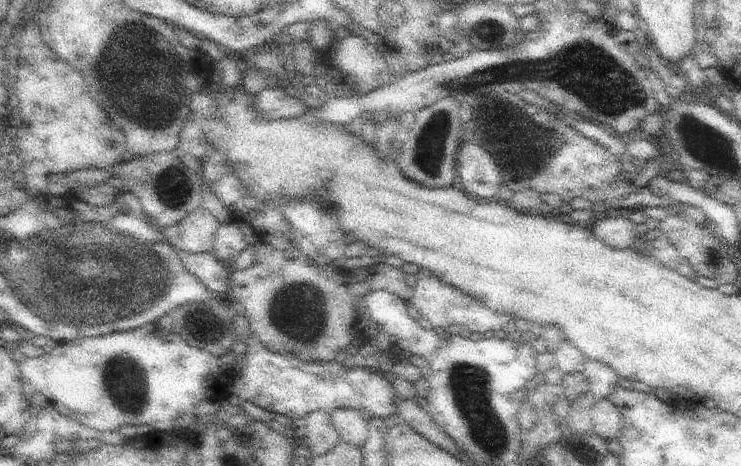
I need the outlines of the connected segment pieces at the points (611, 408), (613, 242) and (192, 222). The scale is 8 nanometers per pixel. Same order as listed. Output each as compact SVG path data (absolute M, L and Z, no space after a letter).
M610 399L599 400L592 408L594 432L604 440L620 440L622 436L622 414Z
M602 215L593 221L591 227L598 240L614 248L626 249L637 237L635 225L633 220L624 216L605 218Z
M200 206L182 222L164 228L162 234L174 248L192 254L202 254L212 250L218 227L216 217Z

